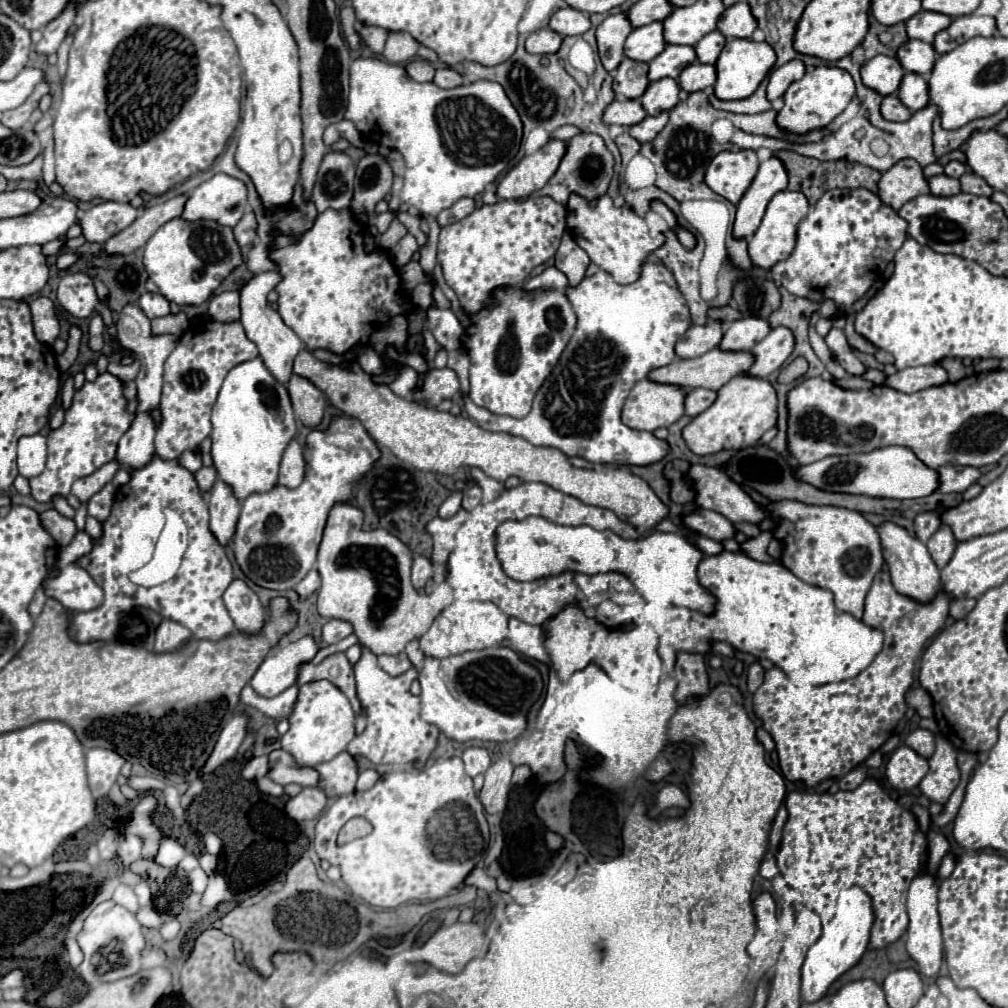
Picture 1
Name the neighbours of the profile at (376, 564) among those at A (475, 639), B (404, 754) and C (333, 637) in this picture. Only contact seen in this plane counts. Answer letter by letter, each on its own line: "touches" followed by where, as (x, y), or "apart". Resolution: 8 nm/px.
A: touches (436, 618)
B: touches (369, 649)
C: touches (345, 620)

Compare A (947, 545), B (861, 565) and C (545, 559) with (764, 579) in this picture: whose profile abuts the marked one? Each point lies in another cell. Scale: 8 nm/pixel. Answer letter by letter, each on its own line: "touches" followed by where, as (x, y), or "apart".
A: apart
B: touches (820, 587)
C: touches (706, 589)

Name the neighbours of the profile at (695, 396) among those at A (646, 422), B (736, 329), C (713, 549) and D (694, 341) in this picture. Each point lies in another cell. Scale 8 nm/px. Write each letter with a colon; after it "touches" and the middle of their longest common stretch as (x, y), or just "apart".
A: touches (684, 402)
B: apart
C: apart
D: apart

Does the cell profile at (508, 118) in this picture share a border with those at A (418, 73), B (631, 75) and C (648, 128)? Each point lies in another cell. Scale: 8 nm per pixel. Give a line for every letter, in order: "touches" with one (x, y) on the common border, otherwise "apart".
A: touches (412, 77)
B: apart
C: apart

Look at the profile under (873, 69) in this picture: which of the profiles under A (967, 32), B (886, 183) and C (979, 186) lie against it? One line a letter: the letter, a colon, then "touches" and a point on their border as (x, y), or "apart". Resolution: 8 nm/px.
A: apart
B: apart
C: apart

